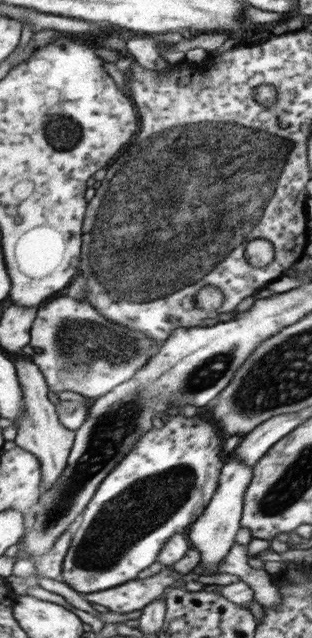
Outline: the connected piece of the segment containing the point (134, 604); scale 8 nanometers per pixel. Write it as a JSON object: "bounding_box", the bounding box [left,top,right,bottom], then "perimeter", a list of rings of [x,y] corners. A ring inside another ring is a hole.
{"bounding_box":[84,568,182,613],"perimeter":[[[164,568],[157,574],[144,579],[133,579],[127,584],[119,585],[116,588],[98,591],[96,593],[84,593],[85,599],[90,603],[103,605],[108,610],[118,613],[132,613],[142,610],[154,600],[166,595],[172,583],[180,581],[182,575]]]}

